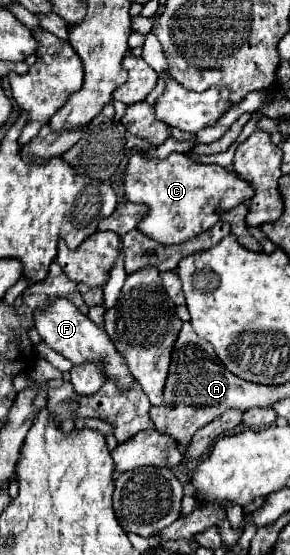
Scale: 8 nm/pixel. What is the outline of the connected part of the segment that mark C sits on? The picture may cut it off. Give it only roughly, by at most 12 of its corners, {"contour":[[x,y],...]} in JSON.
{"contour":[[181,152],[133,154],[125,190],[161,244],[209,230],[253,186]]}

